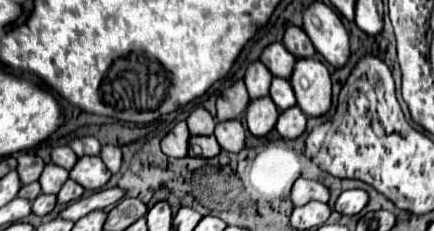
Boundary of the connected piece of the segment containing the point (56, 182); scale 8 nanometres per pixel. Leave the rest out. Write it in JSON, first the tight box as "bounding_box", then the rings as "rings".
{"bounding_box":[39,163,69,193],"rings":[[[49,163],[45,165],[41,177],[39,177],[39,183],[41,183],[41,191],[43,193],[59,193],[59,189],[63,187],[63,183],[69,179],[69,171],[55,165],[55,163]]]}

